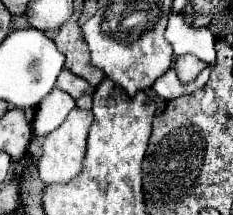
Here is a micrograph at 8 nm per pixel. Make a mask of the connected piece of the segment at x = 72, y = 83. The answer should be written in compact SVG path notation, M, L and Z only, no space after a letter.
M62 70L60 72L60 76L58 76L58 82L56 82L56 86L60 88L60 90L64 90L64 92L68 92L74 100L78 100L80 96L84 96L84 94L94 94L94 86L90 86L84 78L80 78L80 76L76 76L76 74L72 74L70 70Z

